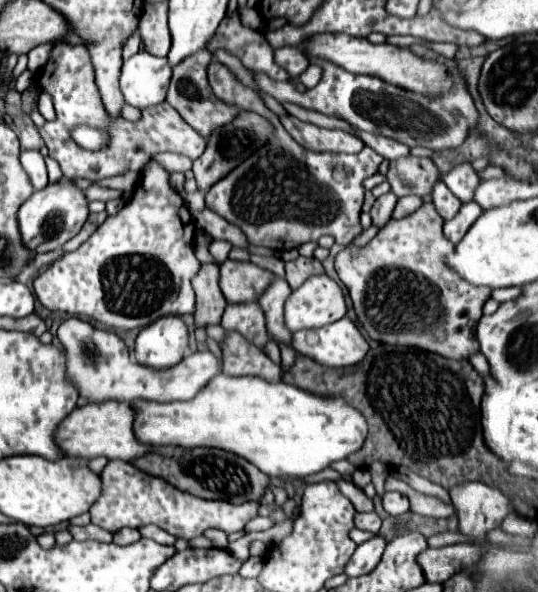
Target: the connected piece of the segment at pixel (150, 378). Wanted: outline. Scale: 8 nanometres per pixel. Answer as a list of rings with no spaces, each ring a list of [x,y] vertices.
[[[68,318],[58,326],[58,340],[62,342],[62,346],[66,350],[66,358],[68,358],[66,368],[68,368],[72,382],[78,386],[80,396],[86,396],[90,402],[102,402],[102,400],[154,400],[154,402],[190,400],[190,398],[194,398],[194,394],[198,394],[198,390],[206,388],[206,382],[210,382],[210,378],[214,378],[222,372],[220,360],[208,350],[200,350],[200,352],[186,356],[178,366],[174,366],[170,370],[150,370],[150,368],[140,366],[128,358],[128,348],[116,334],[96,330],[80,318]]]

